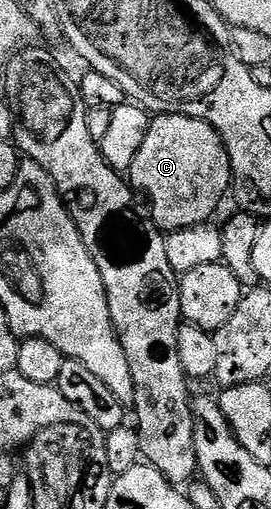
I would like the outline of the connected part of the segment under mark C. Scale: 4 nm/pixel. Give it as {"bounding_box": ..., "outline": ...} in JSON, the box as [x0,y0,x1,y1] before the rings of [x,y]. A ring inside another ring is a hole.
{"bounding_box":[128,114,232,233],"outline":[[[158,114],[150,121],[148,138],[132,162],[128,180],[150,199],[153,223],[163,233],[205,224],[232,188],[228,150],[208,122],[180,114]]]}

